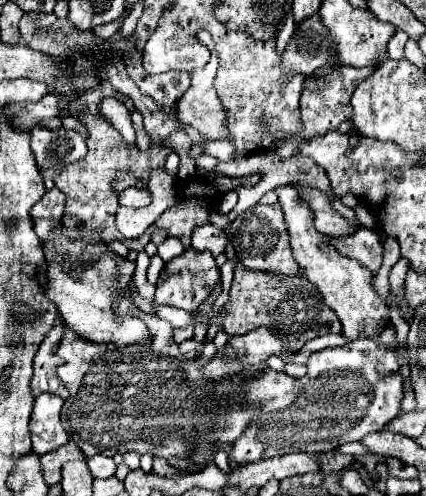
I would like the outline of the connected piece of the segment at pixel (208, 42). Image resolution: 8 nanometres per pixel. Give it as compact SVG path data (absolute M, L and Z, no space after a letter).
M199 31L197 33L197 41L201 45L205 45L211 51L211 61L209 65L201 67L201 69L193 69L191 75L191 85L189 89L181 95L179 105L175 105L175 115L181 123L195 127L201 135L209 135L211 139L227 139L227 129L223 127L223 119L225 119L225 111L215 95L215 87L213 87L213 79L215 79L215 71L217 71L217 55L215 55L215 43L211 39L211 35L207 31Z

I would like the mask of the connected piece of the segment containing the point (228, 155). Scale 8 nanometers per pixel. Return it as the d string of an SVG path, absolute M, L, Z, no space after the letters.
M205 139L202 146L203 154L211 155L220 161L229 162L233 160L235 149L228 140Z

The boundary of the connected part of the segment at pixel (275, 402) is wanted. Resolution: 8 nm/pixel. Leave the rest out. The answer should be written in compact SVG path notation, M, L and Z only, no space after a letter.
M389 325L377 339L363 337L343 347L311 353L307 375L301 379L273 369L265 369L259 377L249 379L243 403L261 403L263 411L231 447L233 459L239 465L247 465L291 451L327 453L343 443L361 441L363 435L381 431L401 411L405 395L393 343L395 327Z

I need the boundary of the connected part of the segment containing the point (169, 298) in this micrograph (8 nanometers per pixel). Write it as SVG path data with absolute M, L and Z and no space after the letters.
M189 247L185 253L181 253L179 257L173 257L171 261L165 263L165 267L159 275L159 281L157 281L155 303L179 307L179 309L193 313L197 309L197 305L207 299L207 295L211 293L211 289L217 281L219 281L219 269L215 265L213 255L209 251L195 251L193 247Z

